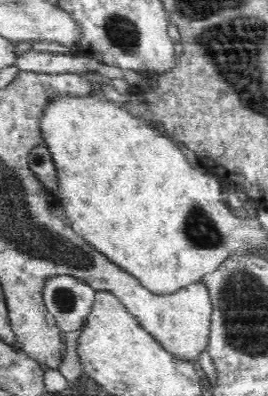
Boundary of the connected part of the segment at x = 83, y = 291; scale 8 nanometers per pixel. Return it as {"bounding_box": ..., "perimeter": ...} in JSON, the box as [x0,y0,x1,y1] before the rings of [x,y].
{"bounding_box":[43,275,96,333],"perimeter":[[[60,275],[60,279],[52,278],[52,283],[48,283],[48,287],[43,290],[43,301],[61,331],[70,333],[87,325],[87,317],[95,303],[96,290],[85,281],[71,275]]]}

